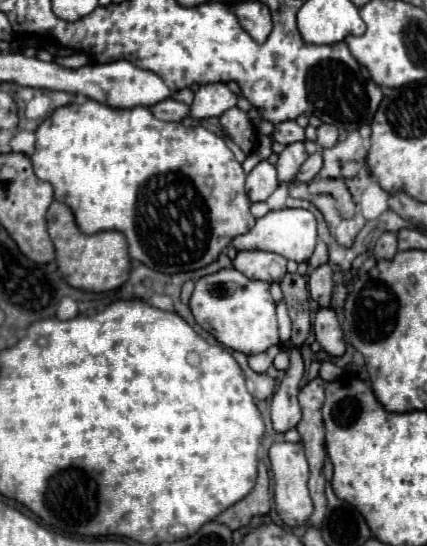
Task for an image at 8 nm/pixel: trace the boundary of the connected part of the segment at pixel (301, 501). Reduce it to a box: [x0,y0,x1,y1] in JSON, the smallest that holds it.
[270,442,312,526]

